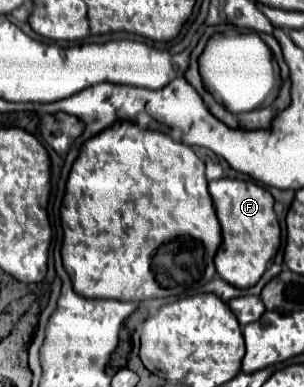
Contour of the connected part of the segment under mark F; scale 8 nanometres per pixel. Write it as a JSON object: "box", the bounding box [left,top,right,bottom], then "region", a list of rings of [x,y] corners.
{"box":[209,178,281,288],"region":[[[233,178],[211,180],[209,194],[213,198],[217,218],[223,230],[223,242],[215,254],[217,274],[237,288],[255,286],[267,270],[267,262],[275,256],[281,242],[281,228],[273,210],[273,196],[255,182],[243,182]]]}

